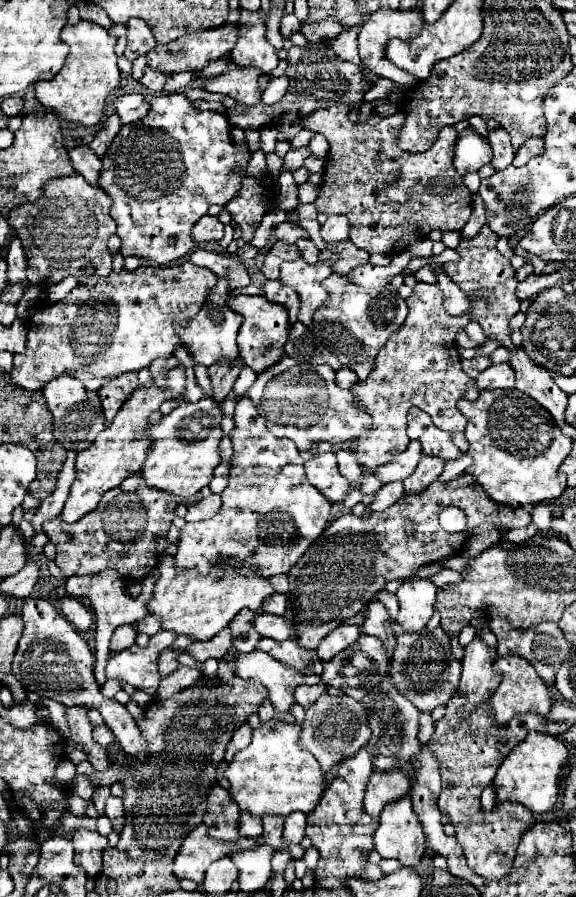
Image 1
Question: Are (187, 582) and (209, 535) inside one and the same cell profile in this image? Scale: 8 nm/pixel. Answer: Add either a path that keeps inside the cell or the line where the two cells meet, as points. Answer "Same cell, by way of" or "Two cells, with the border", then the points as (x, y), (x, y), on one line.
Two cells, with the border (174, 556), (175, 569), (179, 573), (190, 570), (199, 572), (200, 576), (210, 576), (211, 569), (217, 567), (218, 564), (235, 563)

